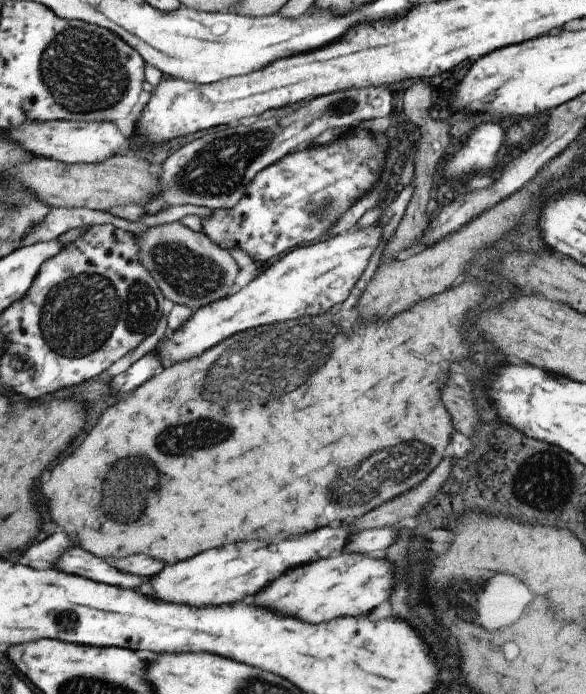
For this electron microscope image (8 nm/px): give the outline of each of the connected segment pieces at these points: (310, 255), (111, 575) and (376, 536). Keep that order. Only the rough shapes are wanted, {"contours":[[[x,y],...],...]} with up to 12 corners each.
{"contours":[[[379,224],[296,247],[156,343],[162,368],[344,302]],[[76,546],[54,564],[66,574],[140,590],[148,578],[118,572]],[[398,526],[352,533],[344,552],[370,554],[396,540]]]}

